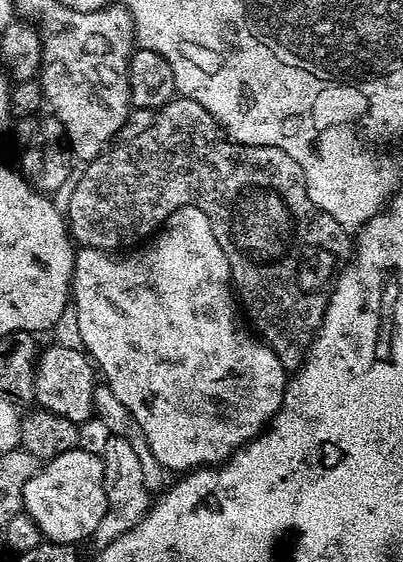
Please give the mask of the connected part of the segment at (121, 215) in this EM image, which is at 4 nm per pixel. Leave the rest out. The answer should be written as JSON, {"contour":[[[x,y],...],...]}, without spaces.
{"contour":[[[174,97],[156,112],[151,127],[144,130],[139,137],[135,137],[134,140],[118,142],[116,145],[110,146],[107,153],[102,153],[96,159],[86,162],[86,171],[81,176],[79,185],[76,186],[71,196],[67,210],[67,230],[81,247],[94,247],[106,253],[113,253],[118,249],[132,248],[138,241],[152,236],[160,228],[161,224],[165,222],[165,218],[180,207],[194,207],[195,209],[203,209],[203,213],[207,213],[207,221],[211,221],[211,229],[215,233],[215,241],[219,241],[219,249],[223,249],[223,253],[229,262],[231,287],[239,300],[239,307],[243,312],[244,318],[245,315],[249,318],[250,324],[248,323],[248,326],[252,328],[258,339],[262,339],[272,349],[275,357],[279,357],[279,361],[285,366],[286,372],[292,373],[296,371],[301,366],[301,360],[304,359],[305,352],[308,351],[309,346],[313,343],[313,336],[321,328],[321,318],[325,315],[327,299],[324,294],[306,293],[302,290],[296,278],[291,274],[290,268],[288,271],[281,262],[289,254],[292,256],[294,252],[304,247],[304,245],[316,244],[318,241],[323,240],[321,238],[328,231],[336,232],[338,230],[336,221],[327,213],[320,211],[311,201],[311,197],[307,197],[305,178],[301,176],[299,165],[295,165],[294,159],[287,157],[287,153],[283,153],[283,149],[275,149],[271,145],[248,147],[242,143],[237,143],[221,130],[217,119],[211,117],[211,113],[207,113],[207,109],[203,109],[203,105],[199,105],[199,101],[191,101],[184,97]]]}

